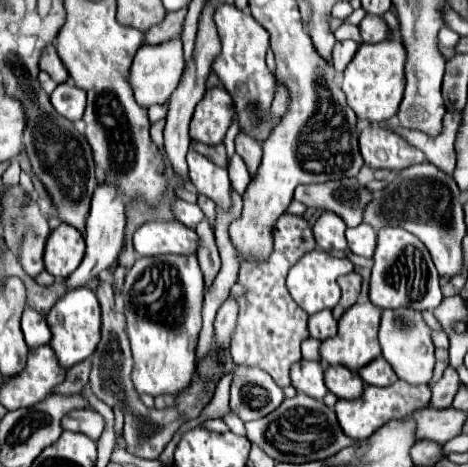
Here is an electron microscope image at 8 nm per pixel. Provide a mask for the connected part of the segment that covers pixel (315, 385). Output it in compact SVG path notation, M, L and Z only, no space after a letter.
M299 360L291 368L291 384L295 386L297 392L303 392L315 400L321 400L327 394L327 388L323 384L323 364Z

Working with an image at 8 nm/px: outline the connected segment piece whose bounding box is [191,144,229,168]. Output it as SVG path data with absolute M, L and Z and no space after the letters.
M191 144L199 154L205 154L213 164L217 164L217 166L223 166L223 168L227 168L227 152L225 152L225 146L223 144L217 144L217 146L199 146L199 144Z

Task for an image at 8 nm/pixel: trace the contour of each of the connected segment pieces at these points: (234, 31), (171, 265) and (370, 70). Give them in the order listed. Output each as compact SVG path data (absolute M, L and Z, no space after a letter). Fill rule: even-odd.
M229 4L217 6L215 24L223 50L213 62L213 72L219 76L223 88L235 102L239 132L263 144L273 130L271 102L275 96L275 74L265 64L265 54L269 50L269 32L253 16L243 14L239 8Z
M169 254L139 258L129 270L123 286L123 298L127 334L135 360L131 378L139 394L177 396L179 392L189 388L195 372L195 348L201 330L203 292L203 274L199 270L197 256Z
M391 32L389 38L383 42L361 44L355 56L353 56L353 40L337 42L333 46L331 58L333 58L333 68L337 72L345 70L343 92L347 96L347 104L355 110L357 118L367 120L371 124L379 124L379 122L385 122L397 114L399 102L403 98L403 90L405 90L403 68L405 68L405 58L407 58L407 52L405 52L399 36L395 36ZM347 64L349 64L349 68L345 68Z

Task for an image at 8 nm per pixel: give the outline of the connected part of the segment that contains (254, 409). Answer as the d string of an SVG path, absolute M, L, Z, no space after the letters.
M237 366L231 382L231 410L243 420L259 420L283 402L283 390L267 372L253 366Z

